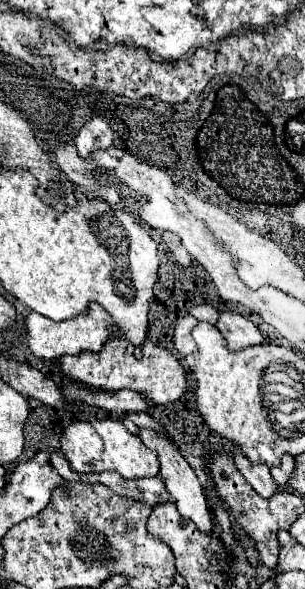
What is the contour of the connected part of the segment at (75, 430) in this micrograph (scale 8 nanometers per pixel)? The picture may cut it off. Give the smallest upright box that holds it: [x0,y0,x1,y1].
[61,418,159,478]

